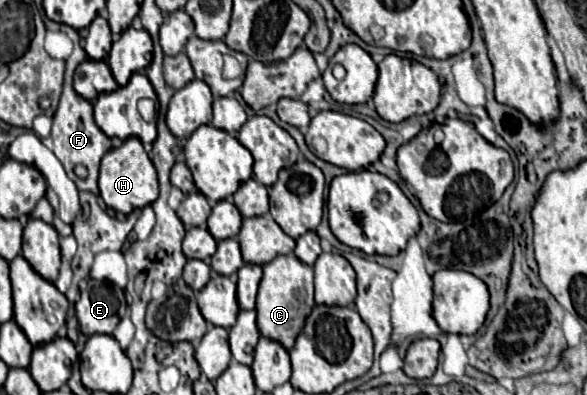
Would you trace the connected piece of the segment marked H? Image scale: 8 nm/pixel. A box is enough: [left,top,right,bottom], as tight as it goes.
[98,138,158,216]

